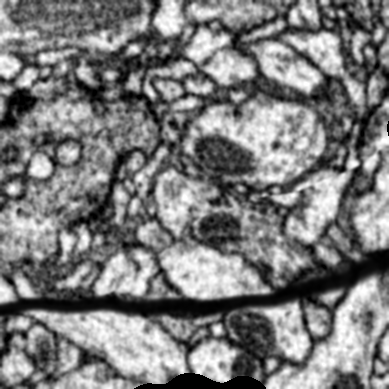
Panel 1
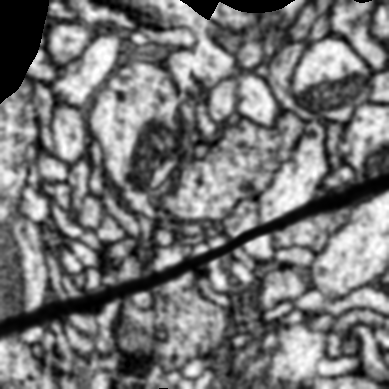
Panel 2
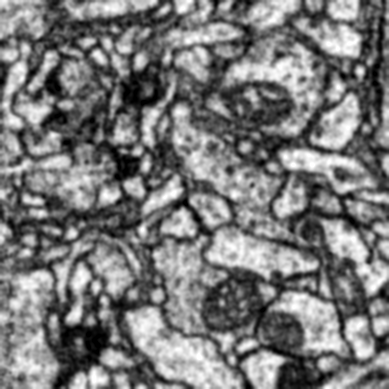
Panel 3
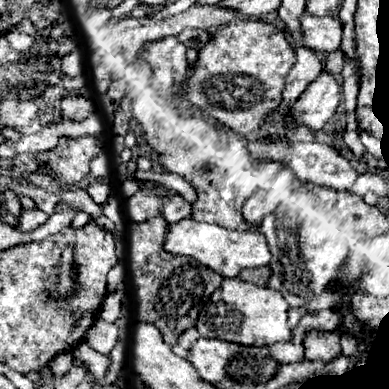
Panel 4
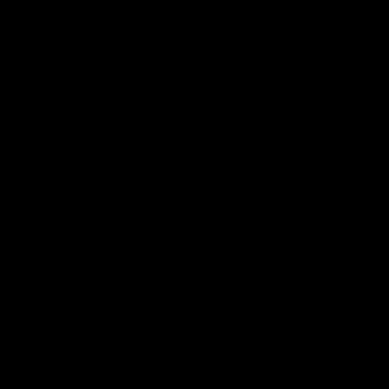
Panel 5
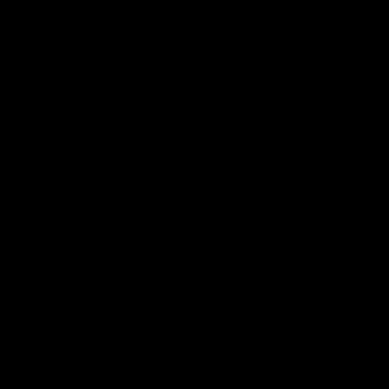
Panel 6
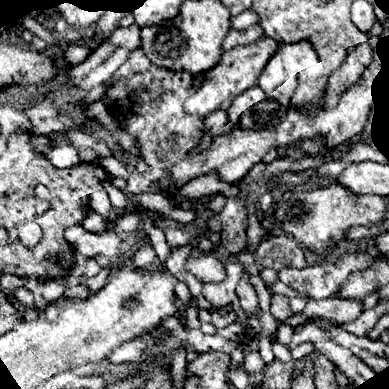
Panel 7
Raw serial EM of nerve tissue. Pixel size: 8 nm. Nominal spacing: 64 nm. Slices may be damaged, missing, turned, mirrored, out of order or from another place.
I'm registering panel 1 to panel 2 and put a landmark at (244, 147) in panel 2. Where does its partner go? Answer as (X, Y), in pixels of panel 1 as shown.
(251, 222)

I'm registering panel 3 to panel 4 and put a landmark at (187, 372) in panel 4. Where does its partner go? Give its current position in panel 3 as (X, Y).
(247, 383)

